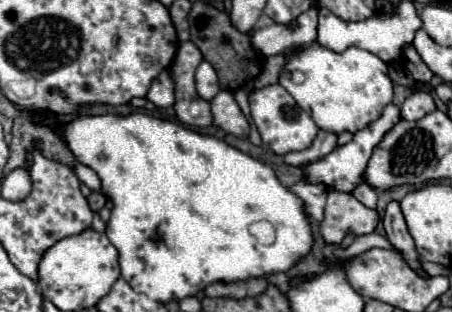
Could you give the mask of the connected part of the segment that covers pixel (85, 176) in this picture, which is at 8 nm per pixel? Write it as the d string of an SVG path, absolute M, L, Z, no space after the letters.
M75 163L75 165L73 165L73 173L75 173L77 179L79 179L81 183L85 183L91 191L99 191L101 181L99 181L99 177L97 177L97 173L95 173L93 169L89 169L89 167L81 165L81 163Z

